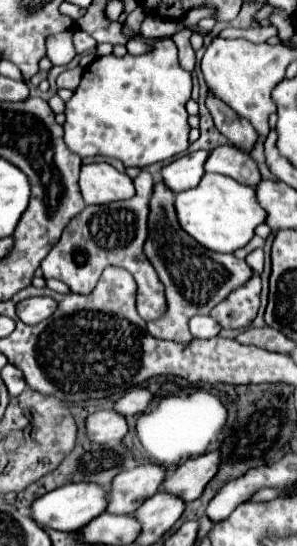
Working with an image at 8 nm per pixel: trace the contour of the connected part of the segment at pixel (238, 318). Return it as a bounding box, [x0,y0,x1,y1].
[210,275,260,329]

